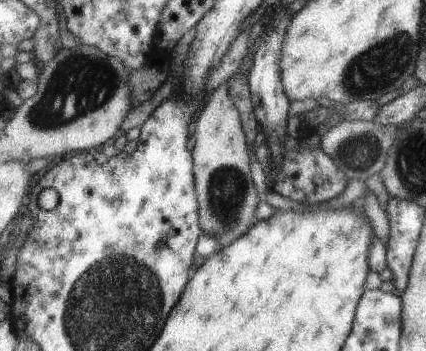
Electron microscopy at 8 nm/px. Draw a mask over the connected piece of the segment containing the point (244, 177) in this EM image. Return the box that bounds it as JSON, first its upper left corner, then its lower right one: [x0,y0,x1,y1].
[193,82,269,249]

